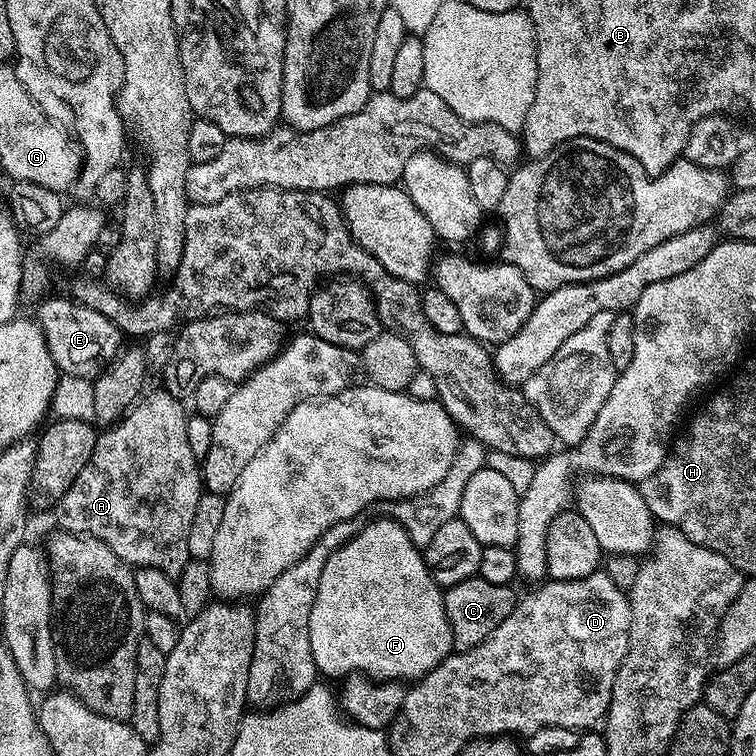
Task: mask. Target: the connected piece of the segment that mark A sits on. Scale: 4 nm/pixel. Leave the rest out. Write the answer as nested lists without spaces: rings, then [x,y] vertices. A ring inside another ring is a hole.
[[[166,391],[150,392],[137,400],[115,424],[97,435],[90,460],[54,506],[56,520],[60,523],[57,525],[63,531],[95,536],[106,542],[106,546],[110,546],[125,564],[136,568],[157,568],[175,578],[182,574],[182,566],[186,566],[190,558],[190,522],[194,522],[194,510],[202,495],[202,468],[186,438],[189,413],[184,412],[180,405],[183,403]]]

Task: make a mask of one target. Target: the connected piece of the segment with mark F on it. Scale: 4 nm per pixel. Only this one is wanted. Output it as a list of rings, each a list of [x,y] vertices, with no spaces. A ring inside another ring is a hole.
[[[372,518],[350,542],[338,546],[322,566],[322,579],[310,610],[310,650],[321,677],[343,678],[362,672],[373,680],[415,682],[452,655],[452,631],[444,605],[444,592],[424,561],[423,551],[398,521]]]

